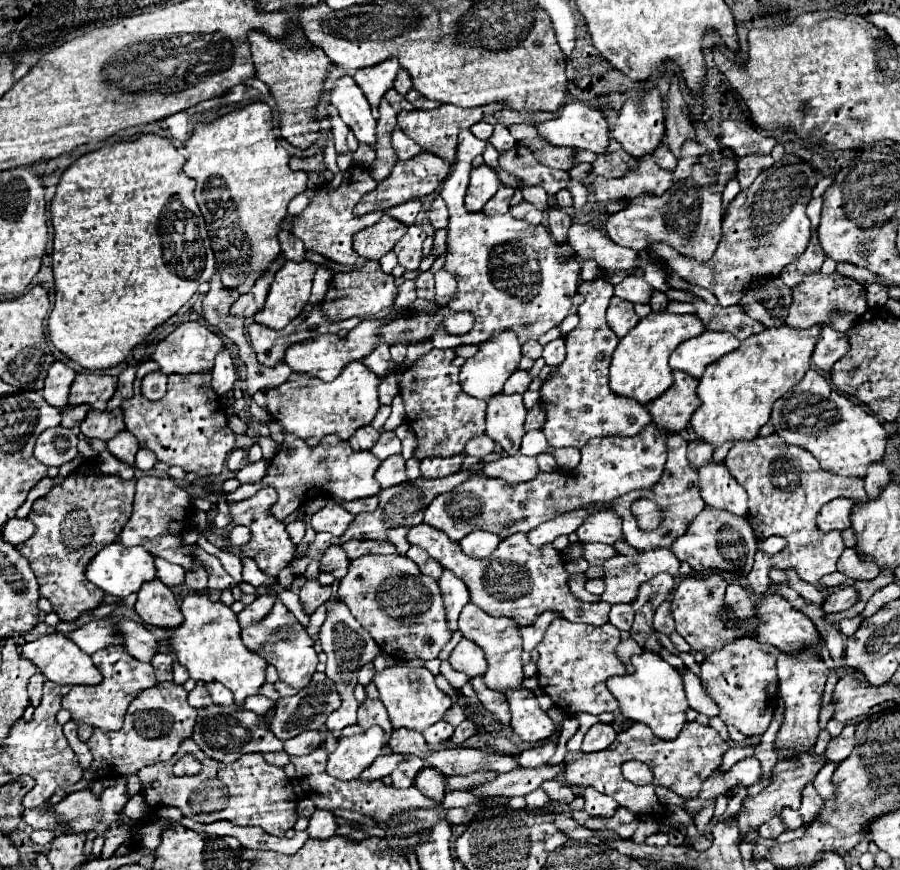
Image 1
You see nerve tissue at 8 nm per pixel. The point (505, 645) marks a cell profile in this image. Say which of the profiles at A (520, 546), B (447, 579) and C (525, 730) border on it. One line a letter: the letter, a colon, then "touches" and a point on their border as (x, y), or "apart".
A: touches (494, 615)
B: touches (459, 615)
C: touches (511, 688)

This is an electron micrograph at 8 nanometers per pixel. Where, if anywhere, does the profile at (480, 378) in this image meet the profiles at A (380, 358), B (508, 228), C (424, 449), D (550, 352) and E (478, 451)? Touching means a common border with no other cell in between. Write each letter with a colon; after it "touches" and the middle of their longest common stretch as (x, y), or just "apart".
A: apart
B: touches (501, 331)
C: touches (465, 391)
D: apart
E: apart

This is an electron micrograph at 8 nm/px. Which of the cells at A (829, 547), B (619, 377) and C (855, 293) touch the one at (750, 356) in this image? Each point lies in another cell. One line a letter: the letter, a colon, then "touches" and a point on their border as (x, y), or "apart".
A: touches (745, 439)
B: apart
C: touches (803, 327)

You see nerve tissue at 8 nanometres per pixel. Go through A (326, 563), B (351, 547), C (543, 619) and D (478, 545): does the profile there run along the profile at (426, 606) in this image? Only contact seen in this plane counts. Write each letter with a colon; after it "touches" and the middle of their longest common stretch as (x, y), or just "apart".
A: touches (346, 570)
B: touches (374, 554)
C: apart
D: apart

